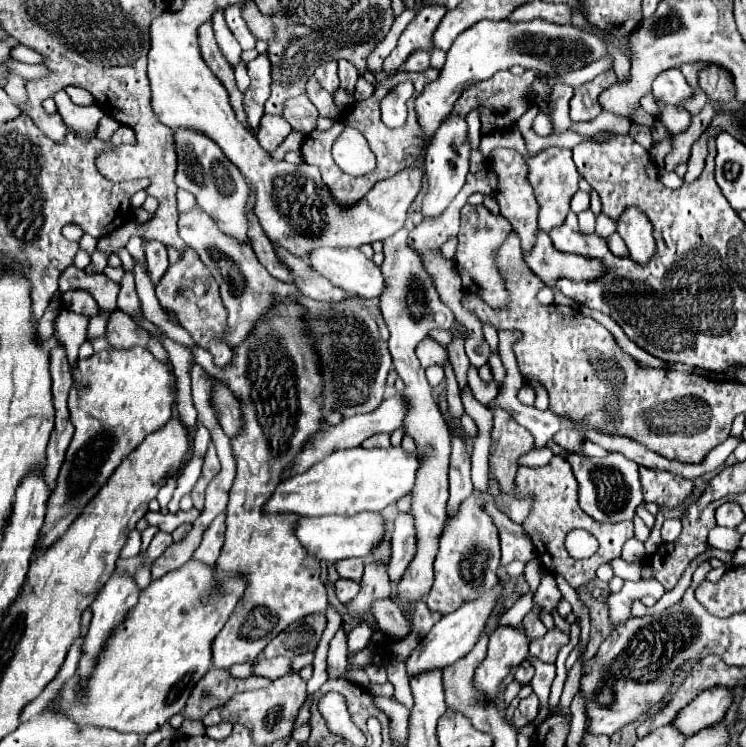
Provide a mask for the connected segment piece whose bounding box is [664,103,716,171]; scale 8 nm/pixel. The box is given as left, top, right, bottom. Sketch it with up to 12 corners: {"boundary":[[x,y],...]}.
{"boundary":[[708,103],[682,133],[674,135],[664,169],[688,161],[692,143],[716,115]]}

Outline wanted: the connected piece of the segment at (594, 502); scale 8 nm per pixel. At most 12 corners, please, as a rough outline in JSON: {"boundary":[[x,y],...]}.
{"boundary":[[570,453],[580,507],[592,519],[628,521],[642,503],[638,465]]}

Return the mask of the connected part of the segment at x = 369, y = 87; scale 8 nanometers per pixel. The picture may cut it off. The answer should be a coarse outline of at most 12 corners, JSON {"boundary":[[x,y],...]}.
{"boundary":[[359,76],[354,91],[356,101],[368,99],[374,85]]}

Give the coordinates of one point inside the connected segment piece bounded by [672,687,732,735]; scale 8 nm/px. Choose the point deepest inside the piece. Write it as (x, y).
(708, 708)

